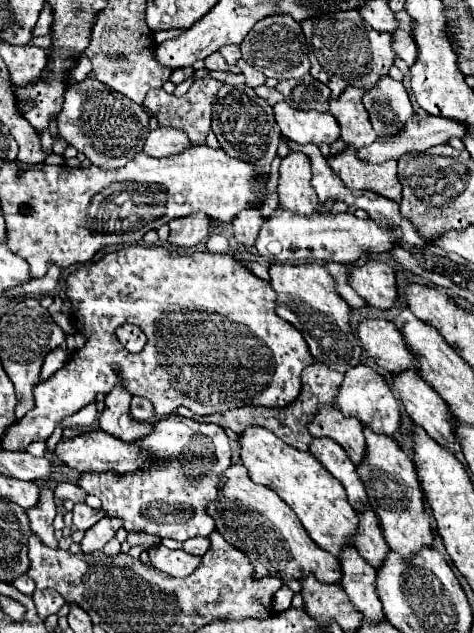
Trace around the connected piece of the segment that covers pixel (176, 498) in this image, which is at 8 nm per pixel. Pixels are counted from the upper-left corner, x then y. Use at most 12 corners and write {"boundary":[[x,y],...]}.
{"boundary":[[177,413],[135,443],[151,473],[85,475],[107,517],[175,541],[211,535],[225,429]]}

